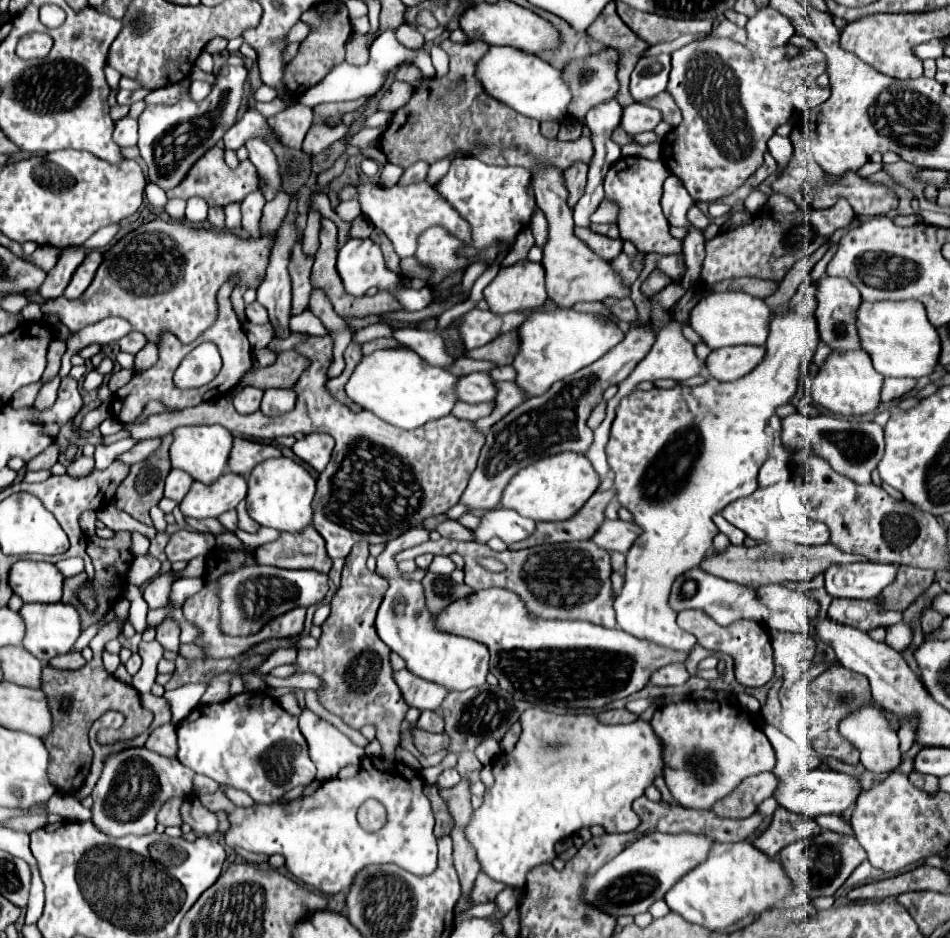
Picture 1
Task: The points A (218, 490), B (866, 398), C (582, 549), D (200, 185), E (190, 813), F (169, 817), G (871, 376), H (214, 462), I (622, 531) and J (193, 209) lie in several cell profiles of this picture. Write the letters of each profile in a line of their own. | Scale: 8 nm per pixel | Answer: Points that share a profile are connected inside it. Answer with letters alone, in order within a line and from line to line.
A
B G
C
D
E
F
H
I
J

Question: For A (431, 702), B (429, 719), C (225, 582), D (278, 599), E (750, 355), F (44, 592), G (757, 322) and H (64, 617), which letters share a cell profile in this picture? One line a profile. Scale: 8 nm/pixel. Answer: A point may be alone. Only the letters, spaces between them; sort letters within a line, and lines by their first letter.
A
B
C D
E
F
G
H

